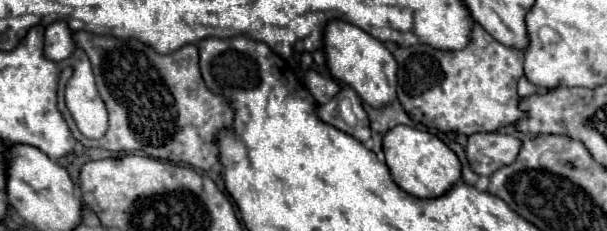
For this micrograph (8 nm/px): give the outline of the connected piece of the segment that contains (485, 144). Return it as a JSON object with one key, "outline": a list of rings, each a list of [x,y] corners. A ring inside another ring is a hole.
{"outline":[[[472,134],[468,138],[466,158],[478,176],[490,176],[498,168],[512,164],[518,156],[518,148],[520,140],[510,134]]]}

